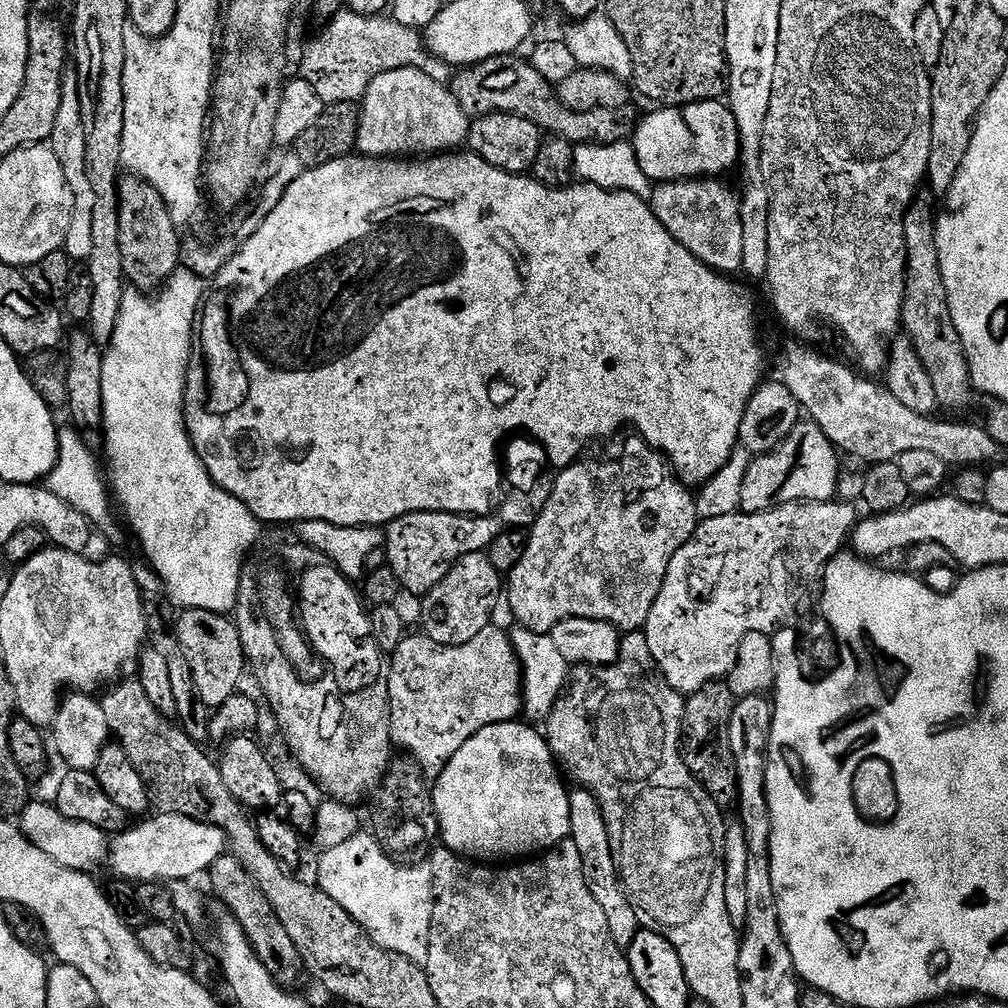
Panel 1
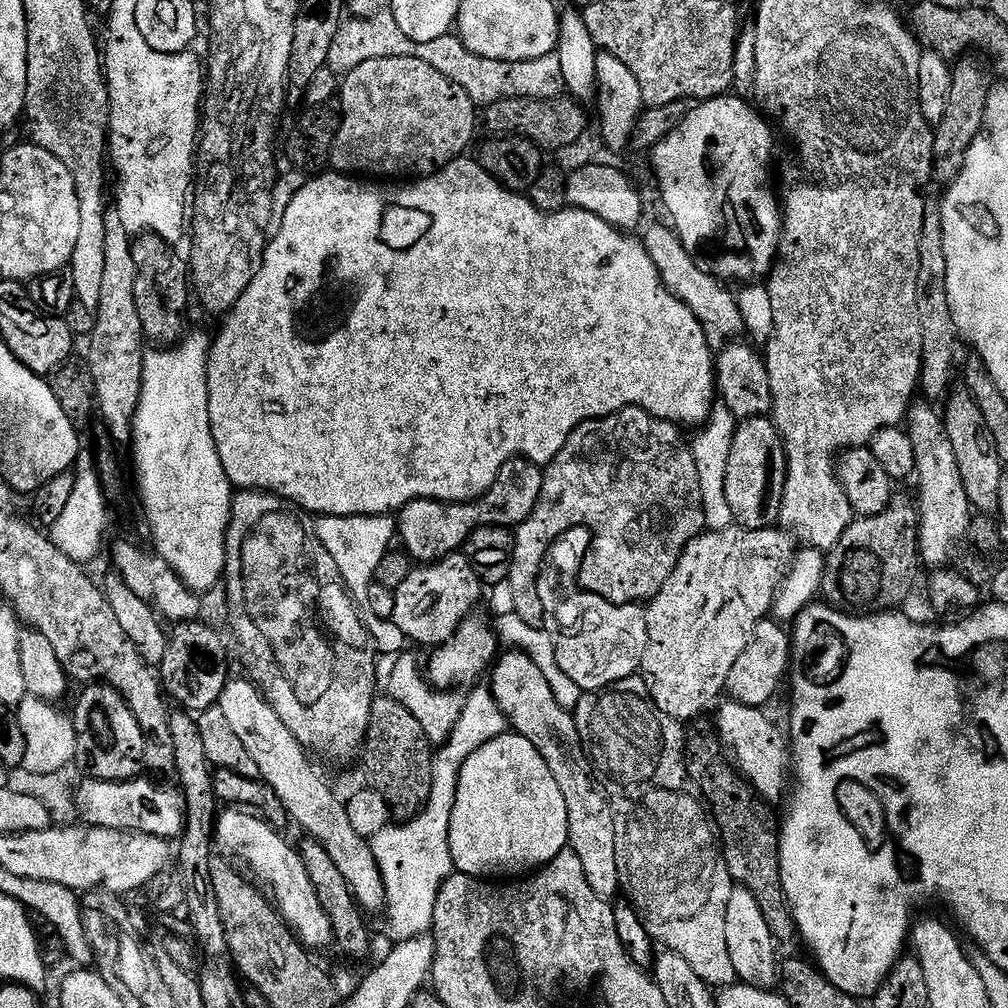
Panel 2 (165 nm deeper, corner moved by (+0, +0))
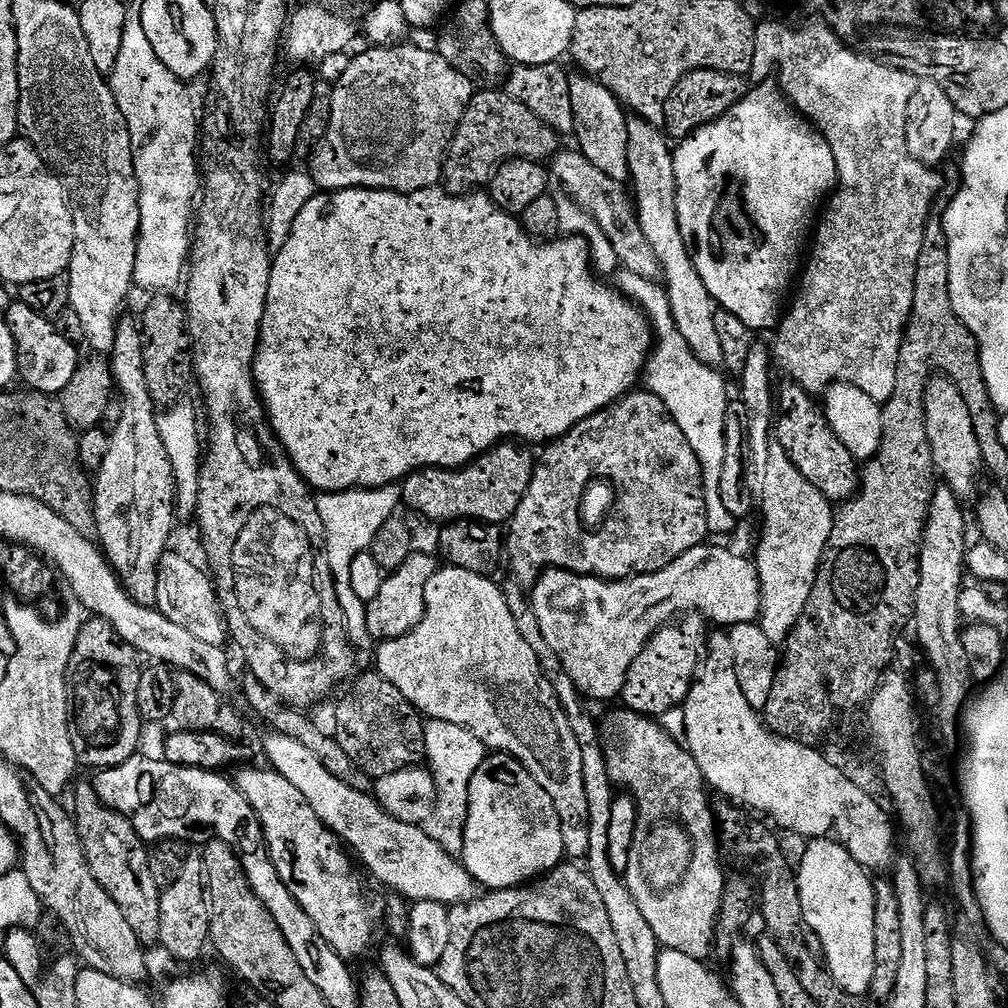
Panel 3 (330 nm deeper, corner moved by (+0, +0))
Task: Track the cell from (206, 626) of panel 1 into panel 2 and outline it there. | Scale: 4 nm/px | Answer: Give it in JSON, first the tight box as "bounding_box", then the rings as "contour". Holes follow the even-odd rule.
{"bounding_box":[158,620,230,714],"contour":[[[202,620],[181,621],[173,628],[163,662],[158,666],[161,687],[181,709],[199,714],[219,703],[230,679],[226,668],[226,646],[221,636]]]}

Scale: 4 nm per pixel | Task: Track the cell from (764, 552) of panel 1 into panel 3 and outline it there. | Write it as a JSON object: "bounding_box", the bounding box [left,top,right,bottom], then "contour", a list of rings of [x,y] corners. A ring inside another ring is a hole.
{"bounding_box":[622,614,706,718],"contour":[[[688,614],[675,626],[665,626],[650,637],[638,658],[634,658],[624,683],[622,701],[624,700],[623,707],[627,711],[660,718],[671,708],[683,705],[702,663],[702,649],[706,644],[704,624],[706,625],[704,616]]]}

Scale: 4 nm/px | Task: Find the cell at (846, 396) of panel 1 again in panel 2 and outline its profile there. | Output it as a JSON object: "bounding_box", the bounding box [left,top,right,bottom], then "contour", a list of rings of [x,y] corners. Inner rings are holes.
{"bounding_box":[642,223,746,338],"contour":[[[667,223],[664,224],[652,224],[642,232],[646,250],[650,258],[654,258],[654,266],[664,285],[700,319],[705,329],[713,333],[716,331],[720,336],[732,336],[728,338],[743,337],[746,329],[742,322],[742,310],[738,310],[736,292],[728,289],[731,287],[727,283],[717,280],[697,257],[686,250],[675,231]]]}

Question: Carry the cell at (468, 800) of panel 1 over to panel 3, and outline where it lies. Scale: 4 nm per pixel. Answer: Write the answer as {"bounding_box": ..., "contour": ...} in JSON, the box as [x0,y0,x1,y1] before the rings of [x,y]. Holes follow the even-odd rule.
{"bounding_box":[462,754,565,890],"contour":[[[503,754],[485,755],[482,766],[470,782],[468,799],[468,821],[464,827],[464,851],[462,863],[477,885],[488,890],[519,888],[549,872],[565,859],[562,842],[562,826],[550,802],[550,794],[538,786],[538,782],[528,773],[515,756]]]}

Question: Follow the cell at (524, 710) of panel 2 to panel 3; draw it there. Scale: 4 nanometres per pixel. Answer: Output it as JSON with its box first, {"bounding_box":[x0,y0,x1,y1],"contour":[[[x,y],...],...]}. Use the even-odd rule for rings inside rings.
{"bounding_box":[374,566,590,862],"contour":[[[451,566],[441,567],[434,574],[434,578],[430,578],[430,582],[426,582],[424,587],[424,617],[422,622],[418,622],[418,626],[414,626],[414,630],[406,633],[402,638],[383,641],[377,647],[380,649],[376,652],[374,668],[375,671],[380,673],[382,678],[386,678],[386,682],[394,682],[394,686],[398,686],[398,690],[402,690],[404,697],[412,703],[421,717],[428,720],[454,722],[458,726],[470,730],[474,734],[474,738],[478,738],[483,742],[485,749],[491,750],[496,754],[515,756],[517,760],[521,761],[524,767],[527,768],[528,773],[538,782],[538,786],[542,786],[542,790],[546,790],[546,794],[550,794],[550,802],[554,802],[554,810],[558,814],[560,825],[562,826],[562,842],[564,843],[565,853],[573,861],[580,862],[587,857],[590,850],[586,786],[582,782],[582,752],[578,746],[578,740],[574,738],[574,730],[570,726],[570,718],[566,714],[566,710],[560,705],[560,699],[554,690],[554,686],[545,676],[534,650],[530,650],[530,644],[522,638],[522,634],[518,634],[518,626],[514,626],[514,614],[510,614],[510,606],[506,606],[504,589],[499,583],[496,585],[494,581],[495,579],[482,574],[470,574],[470,570],[462,570]]]}

